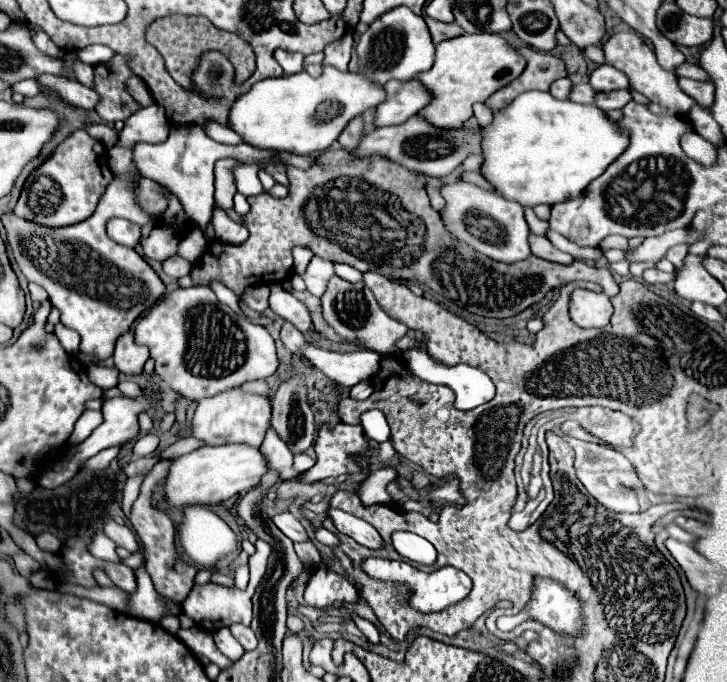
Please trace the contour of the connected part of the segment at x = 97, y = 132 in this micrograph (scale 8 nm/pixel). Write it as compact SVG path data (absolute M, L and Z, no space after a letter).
M90 124L86 130L92 138L96 138L98 142L102 142L106 148L112 148L116 144L116 136L118 132L106 124Z

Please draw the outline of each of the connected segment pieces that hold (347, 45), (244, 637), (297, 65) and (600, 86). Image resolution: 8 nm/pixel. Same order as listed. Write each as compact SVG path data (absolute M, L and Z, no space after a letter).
M346 32L340 40L326 46L326 50L324 50L326 58L322 64L330 64L338 70L346 70L348 62L350 62L350 52L352 52L352 34Z
M234 624L234 626L230 626L230 632L244 646L244 650L254 650L256 648L258 640L256 640L256 634L252 632L252 628L242 626L242 624Z
M278 49L274 57L283 68L284 74L290 75L302 71L302 64L304 64L304 55L301 53L290 53Z
M602 64L590 74L590 86L596 92L610 92L610 90L628 88L628 76L610 64Z

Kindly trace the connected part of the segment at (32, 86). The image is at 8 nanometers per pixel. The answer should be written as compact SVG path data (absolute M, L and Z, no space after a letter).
M22 80L16 86L12 86L12 90L20 92L20 94L24 94L28 98L28 96L36 96L40 92L40 84L36 80Z

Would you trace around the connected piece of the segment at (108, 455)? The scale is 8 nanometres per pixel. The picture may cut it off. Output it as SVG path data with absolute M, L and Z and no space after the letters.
M116 446L116 448L108 448L108 450L102 450L100 454L92 456L88 462L84 462L82 470L104 470L104 468L108 468L110 462L118 456L118 452L120 452L120 446Z

